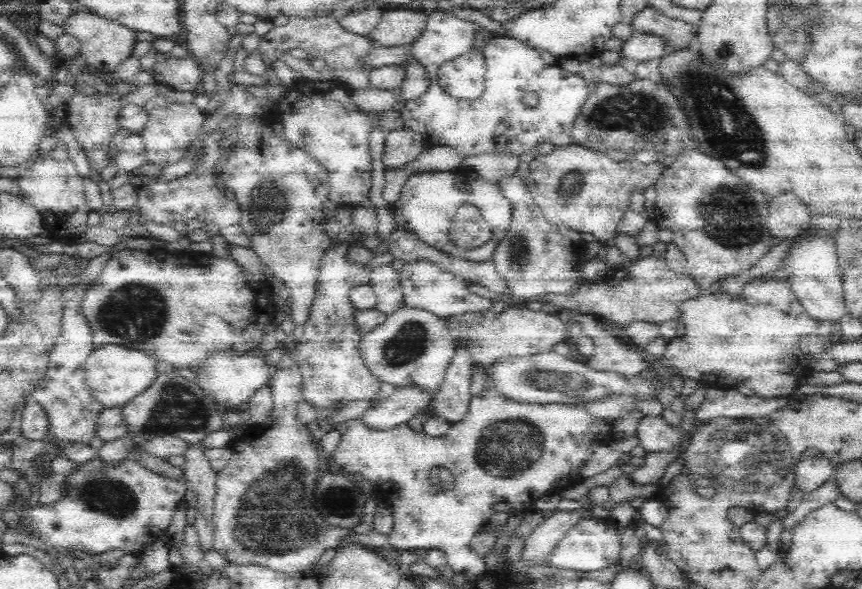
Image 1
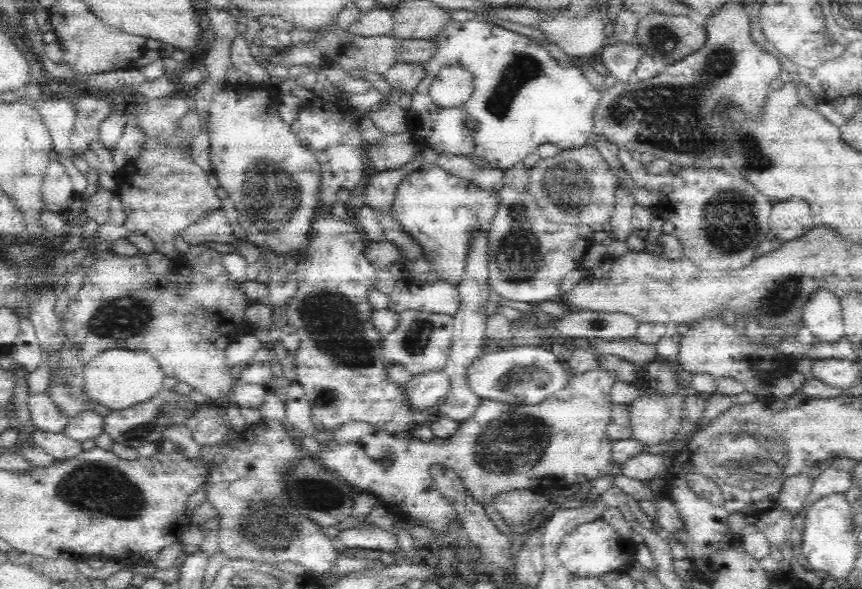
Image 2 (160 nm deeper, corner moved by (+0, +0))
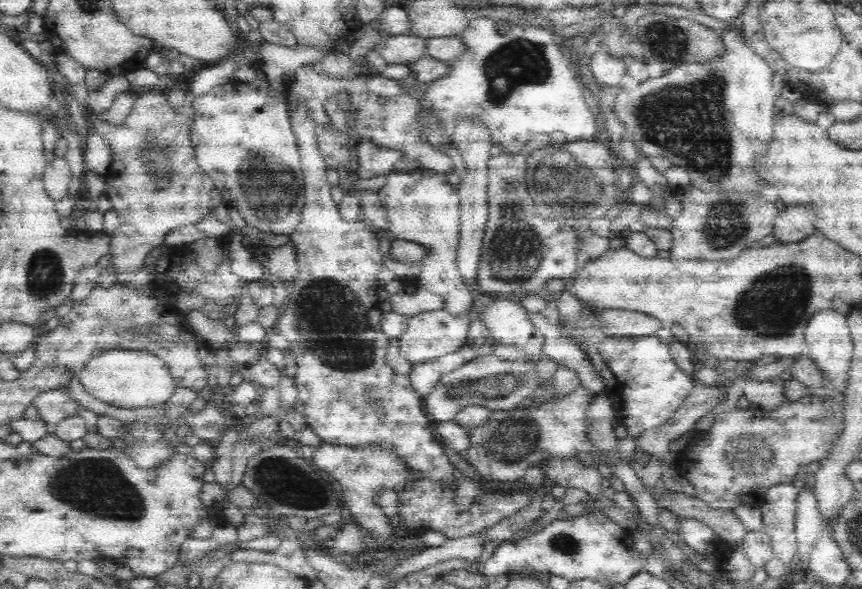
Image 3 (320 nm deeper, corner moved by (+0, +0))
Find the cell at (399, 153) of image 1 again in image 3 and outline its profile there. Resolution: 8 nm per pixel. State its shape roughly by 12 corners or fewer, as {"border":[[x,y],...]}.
{"border":[[368,138],[356,146],[356,178],[389,175],[404,153]]}

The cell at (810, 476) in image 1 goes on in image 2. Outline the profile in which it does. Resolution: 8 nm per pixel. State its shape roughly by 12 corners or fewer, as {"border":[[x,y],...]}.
{"border":[[816,473],[792,475],[778,505],[796,516],[811,491]]}

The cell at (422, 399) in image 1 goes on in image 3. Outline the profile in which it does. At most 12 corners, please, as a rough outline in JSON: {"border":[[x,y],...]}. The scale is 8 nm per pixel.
{"border":[[464,346],[443,358],[412,366],[408,375],[422,399],[440,379],[475,358]]}

